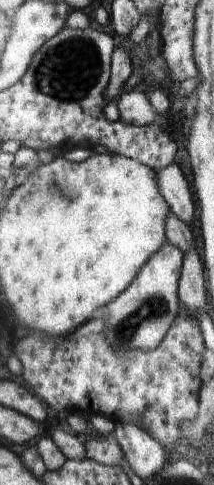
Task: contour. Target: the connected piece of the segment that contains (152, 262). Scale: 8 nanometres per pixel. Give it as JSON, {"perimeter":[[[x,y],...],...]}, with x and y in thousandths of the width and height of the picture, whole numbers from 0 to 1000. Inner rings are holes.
{"perimeter":[[[771,501],[650,557],[603,592],[570,600],[491,633],[486,693],[509,715],[542,726],[645,720],[710,726],[762,703],[790,674],[818,662],[841,637],[832,579],[855,546],[860,522],[808,503]]]}

